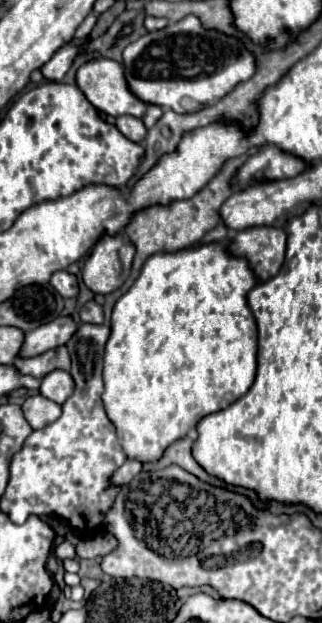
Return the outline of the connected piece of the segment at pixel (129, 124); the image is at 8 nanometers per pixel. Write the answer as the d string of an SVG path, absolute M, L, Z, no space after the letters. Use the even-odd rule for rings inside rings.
M122 115L116 119L116 127L122 131L122 135L126 135L130 141L136 141L136 143L140 143L142 137L146 135L146 127L138 117Z

